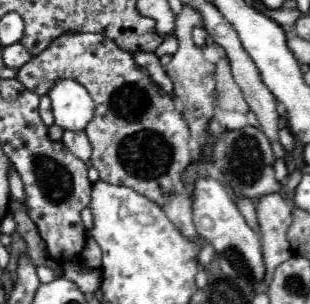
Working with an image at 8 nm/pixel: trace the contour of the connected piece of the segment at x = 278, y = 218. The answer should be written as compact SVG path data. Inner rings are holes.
M274 192L256 198L254 206L260 224L264 262L268 264L264 282L268 284L268 280L272 278L272 268L292 256L286 240L286 230L292 224L292 202L288 204L278 192Z

